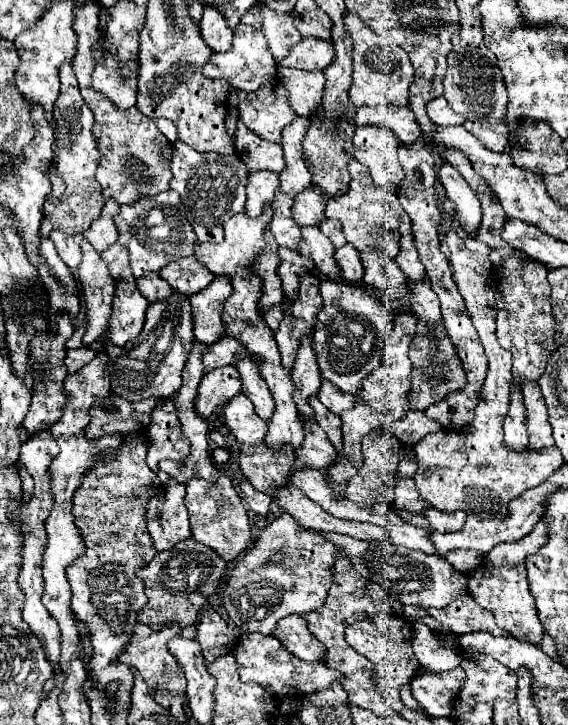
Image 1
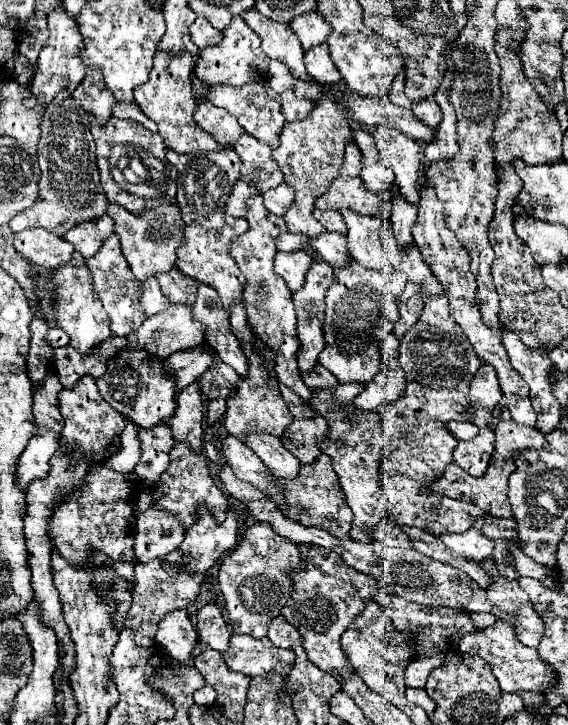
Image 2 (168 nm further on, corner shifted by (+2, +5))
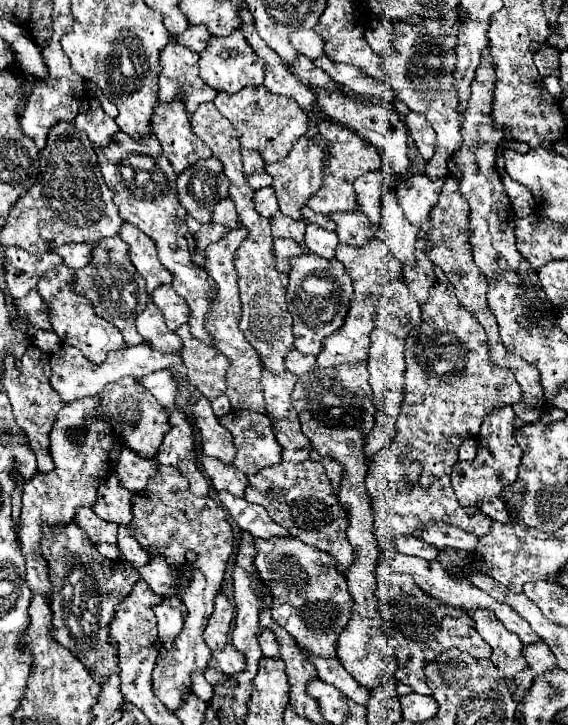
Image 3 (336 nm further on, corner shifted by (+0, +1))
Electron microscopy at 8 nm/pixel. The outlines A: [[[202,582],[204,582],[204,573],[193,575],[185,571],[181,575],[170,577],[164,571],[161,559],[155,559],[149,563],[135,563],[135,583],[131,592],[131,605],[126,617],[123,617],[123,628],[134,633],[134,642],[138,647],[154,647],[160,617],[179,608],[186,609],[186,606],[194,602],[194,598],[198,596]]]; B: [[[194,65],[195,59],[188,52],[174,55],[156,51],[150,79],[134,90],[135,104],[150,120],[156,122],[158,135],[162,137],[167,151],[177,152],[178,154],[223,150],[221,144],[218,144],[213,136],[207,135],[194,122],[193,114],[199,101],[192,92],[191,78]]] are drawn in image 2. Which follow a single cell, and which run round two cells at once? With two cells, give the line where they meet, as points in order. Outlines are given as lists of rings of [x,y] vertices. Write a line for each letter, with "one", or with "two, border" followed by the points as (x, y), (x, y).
A: one
B: one

